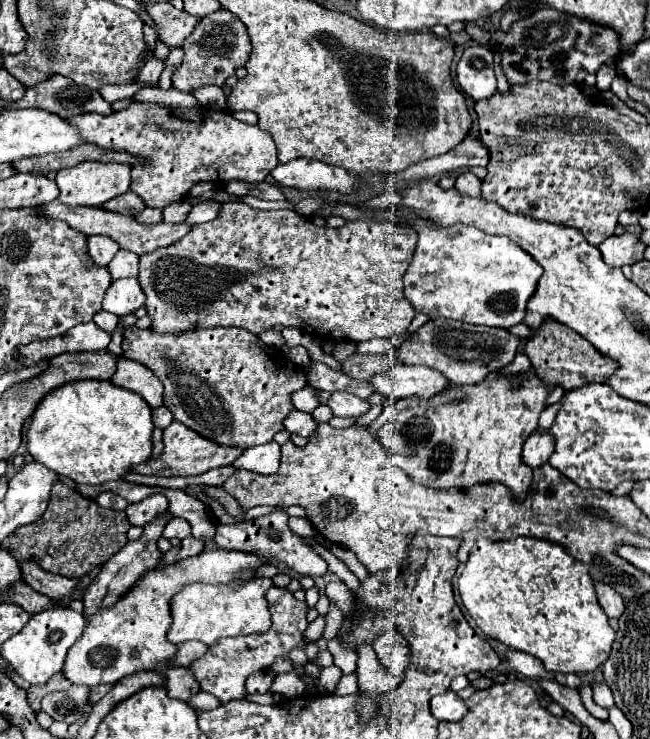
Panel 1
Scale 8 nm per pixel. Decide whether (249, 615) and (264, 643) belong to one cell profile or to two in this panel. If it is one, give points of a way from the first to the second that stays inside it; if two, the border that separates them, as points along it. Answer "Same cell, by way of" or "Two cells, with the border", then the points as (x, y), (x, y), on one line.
Two cells, with the border (208, 647), (219, 643), (219, 640), (226, 639), (226, 637), (249, 634), (259, 635), (268, 632), (272, 626), (272, 620), (265, 594), (274, 585)

